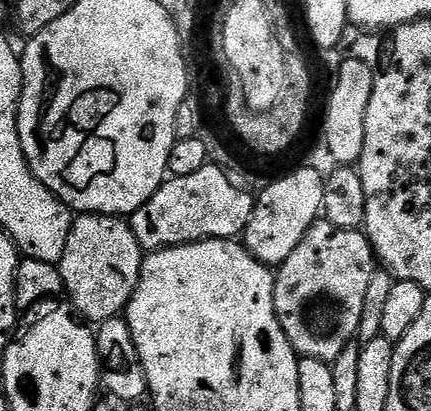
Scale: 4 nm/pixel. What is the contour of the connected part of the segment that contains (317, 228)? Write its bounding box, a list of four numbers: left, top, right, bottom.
[275,221,374,365]

